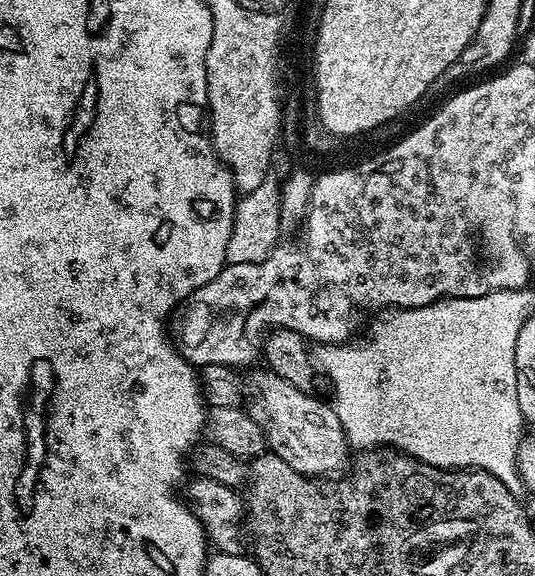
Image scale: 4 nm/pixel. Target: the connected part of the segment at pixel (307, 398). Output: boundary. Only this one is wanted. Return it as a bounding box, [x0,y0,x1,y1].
[249,372,349,479]

